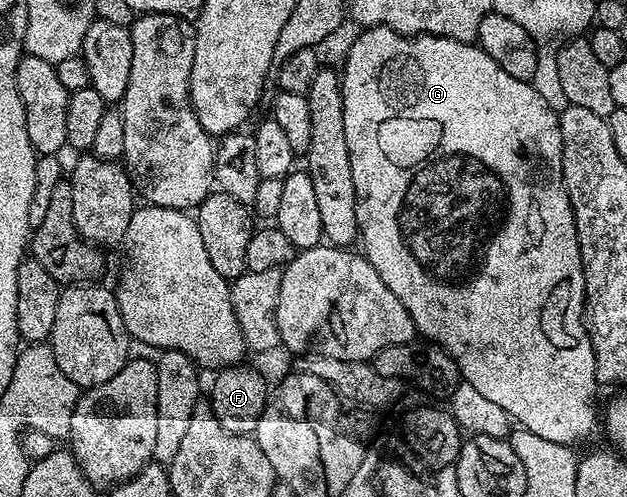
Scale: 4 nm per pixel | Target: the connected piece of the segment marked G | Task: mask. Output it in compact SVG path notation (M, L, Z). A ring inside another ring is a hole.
M372 25L361 30L362 33L350 45L346 53L346 66L341 66L340 76L342 79L342 106L344 107L344 139L348 139L348 155L352 159L352 183L356 183L356 215L358 216L358 232L360 234L360 249L366 258L376 267L376 275L384 279L388 291L404 303L408 315L412 315L412 323L419 334L422 333L427 342L433 343L442 352L453 359L457 372L462 372L461 380L480 391L481 395L496 403L507 413L511 422L517 423L521 428L532 431L532 435L540 435L543 439L552 439L552 443L573 446L574 441L582 441L594 429L594 424L599 424L600 409L594 406L594 396L600 390L598 376L594 374L596 359L594 358L594 344L590 341L590 331L587 318L584 316L586 308L586 284L584 283L584 271L582 270L582 256L580 255L580 243L576 235L576 223L572 203L568 199L568 191L562 182L562 140L560 139L559 114L555 113L540 95L536 95L533 84L520 79L512 79L492 55L488 55L477 43L467 43L448 39L447 37L433 37L427 33L416 37L406 37L402 33L392 31L383 25Z

